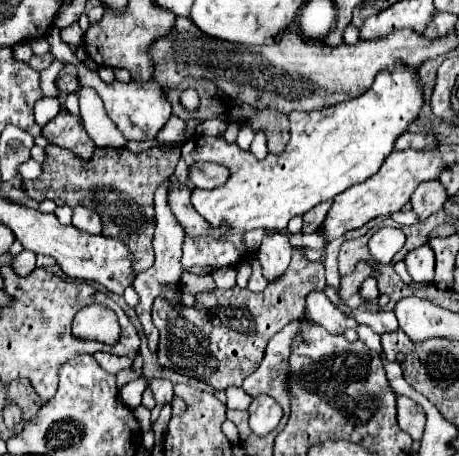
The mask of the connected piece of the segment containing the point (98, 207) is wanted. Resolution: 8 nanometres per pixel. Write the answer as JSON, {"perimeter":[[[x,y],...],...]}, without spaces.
{"perimeter":[[[167,144],[167,146],[153,146],[141,154],[133,154],[127,148],[95,148],[89,160],[79,158],[71,150],[65,148],[47,148],[47,162],[43,164],[43,174],[35,180],[27,180],[25,188],[27,194],[35,200],[53,200],[57,206],[79,206],[85,204],[93,208],[103,220],[103,234],[109,238],[121,238],[129,250],[133,252],[133,270],[143,272],[153,264],[153,232],[155,232],[155,212],[153,212],[153,192],[161,180],[169,178],[169,170],[175,170],[177,160],[181,158],[181,144]]]}

